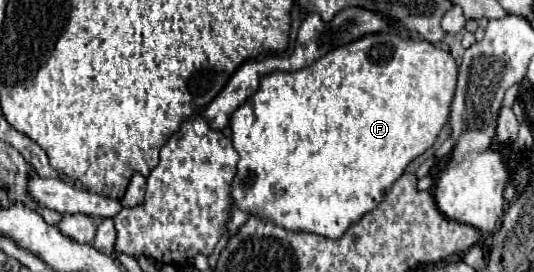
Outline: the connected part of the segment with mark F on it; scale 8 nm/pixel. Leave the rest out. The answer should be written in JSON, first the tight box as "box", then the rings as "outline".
{"box":[230,32,458,238],"outline":[[[396,32],[364,36],[352,44],[346,44],[346,46],[340,46],[340,48],[328,52],[326,56],[318,58],[316,62],[312,62],[310,66],[300,68],[300,70],[264,74],[260,78],[258,90],[250,96],[250,106],[246,100],[242,106],[236,108],[236,112],[230,118],[230,128],[234,126],[232,144],[234,144],[236,152],[240,154],[238,170],[236,170],[236,176],[230,186],[232,206],[236,206],[248,214],[260,216],[264,220],[270,220],[276,226],[284,226],[286,230],[312,232],[312,234],[320,234],[326,238],[340,238],[348,230],[348,226],[352,226],[364,214],[374,210],[384,200],[384,194],[390,190],[390,186],[402,176],[406,166],[414,158],[422,156],[436,142],[438,134],[442,132],[442,128],[450,116],[450,104],[454,98],[454,90],[456,90],[456,76],[458,76],[458,66],[450,52],[444,52],[442,48],[438,48],[430,42],[424,42],[420,38],[406,38]]]}

